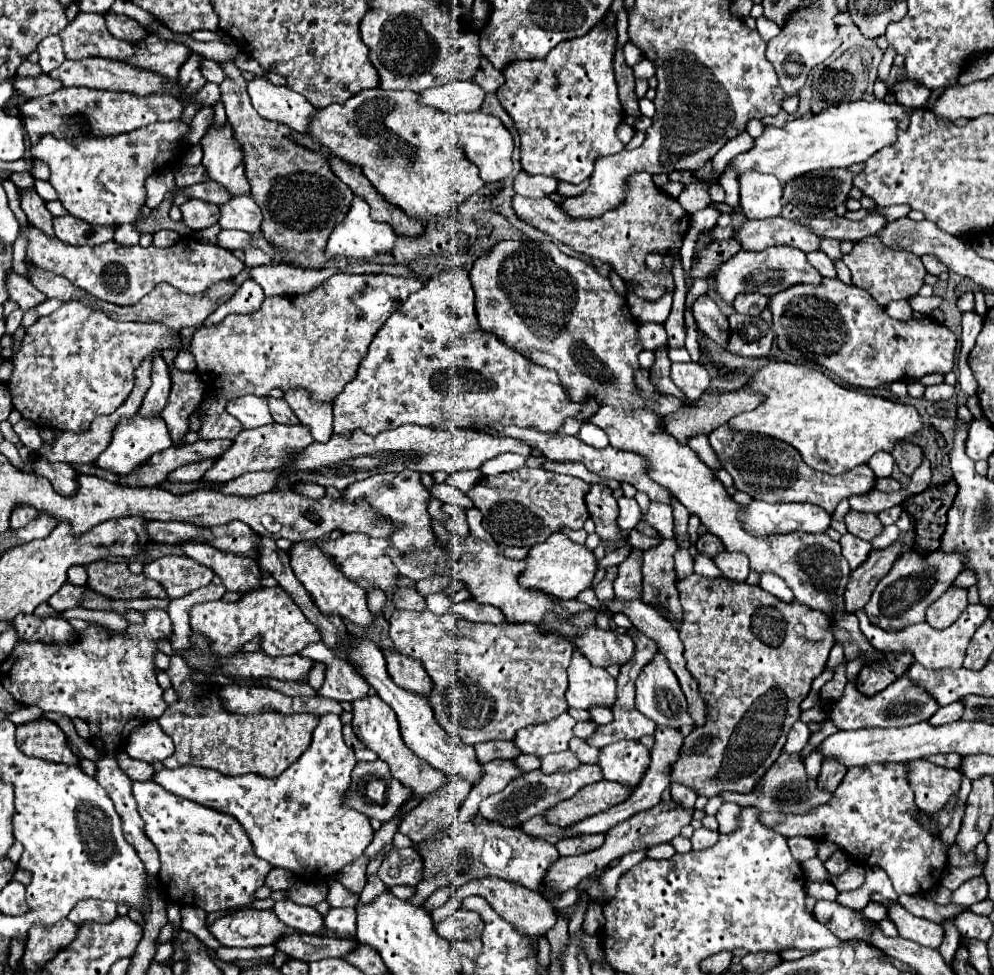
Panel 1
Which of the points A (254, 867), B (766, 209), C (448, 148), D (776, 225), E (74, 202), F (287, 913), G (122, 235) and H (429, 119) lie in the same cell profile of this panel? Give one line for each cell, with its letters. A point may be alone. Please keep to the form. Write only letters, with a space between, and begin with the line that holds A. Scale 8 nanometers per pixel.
A
B
C H
D
E
F
G

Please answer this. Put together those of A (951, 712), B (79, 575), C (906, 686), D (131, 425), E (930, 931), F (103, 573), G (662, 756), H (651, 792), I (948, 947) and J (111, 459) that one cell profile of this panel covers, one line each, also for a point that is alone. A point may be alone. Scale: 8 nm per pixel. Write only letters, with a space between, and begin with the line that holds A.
A
B
C
D J
E
F
G H
I

